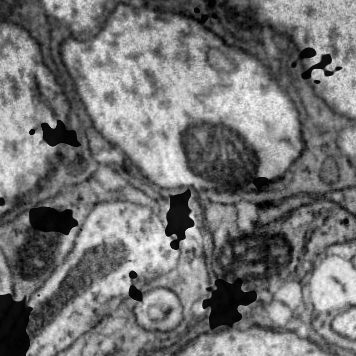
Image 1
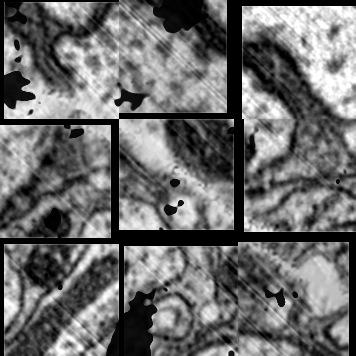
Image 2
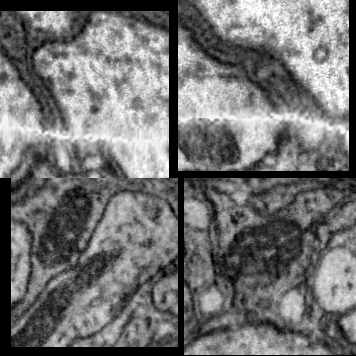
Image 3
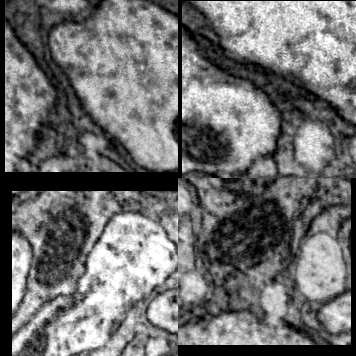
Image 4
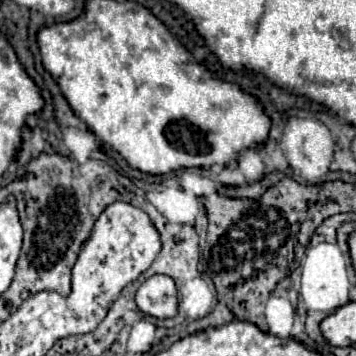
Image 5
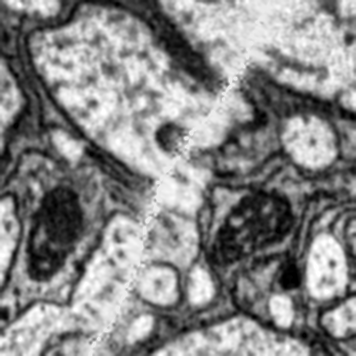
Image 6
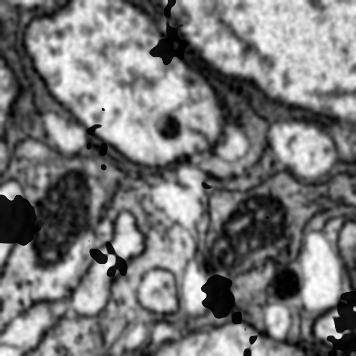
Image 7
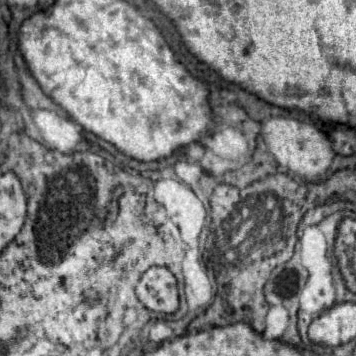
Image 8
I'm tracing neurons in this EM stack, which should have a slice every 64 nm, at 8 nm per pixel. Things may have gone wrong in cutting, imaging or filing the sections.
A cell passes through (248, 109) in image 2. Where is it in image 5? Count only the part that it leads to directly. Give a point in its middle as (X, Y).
(134, 85)

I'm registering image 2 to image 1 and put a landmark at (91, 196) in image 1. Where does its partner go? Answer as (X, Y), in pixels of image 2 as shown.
(88, 205)

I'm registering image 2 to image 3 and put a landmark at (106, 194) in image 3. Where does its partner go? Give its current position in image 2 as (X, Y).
(87, 212)

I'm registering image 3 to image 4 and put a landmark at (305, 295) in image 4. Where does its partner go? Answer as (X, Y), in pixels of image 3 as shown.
(322, 306)

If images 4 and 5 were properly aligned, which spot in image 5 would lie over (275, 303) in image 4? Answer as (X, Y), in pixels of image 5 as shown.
(280, 315)

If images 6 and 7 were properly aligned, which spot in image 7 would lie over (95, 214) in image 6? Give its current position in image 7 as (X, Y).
(98, 207)

